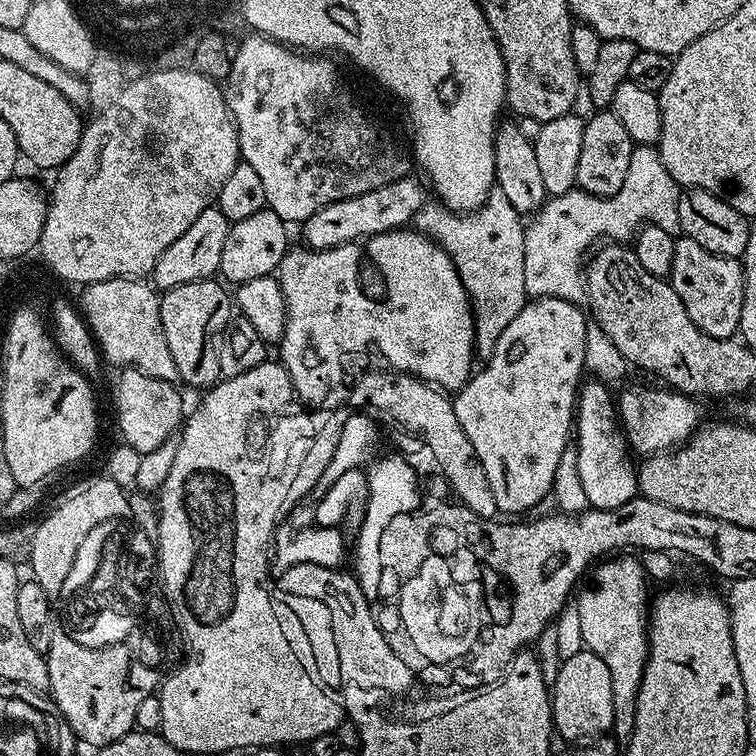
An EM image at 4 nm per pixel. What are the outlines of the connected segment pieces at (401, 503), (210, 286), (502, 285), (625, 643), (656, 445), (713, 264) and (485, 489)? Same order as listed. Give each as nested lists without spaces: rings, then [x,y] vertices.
[[[399,454],[384,456],[381,460],[374,461],[369,468],[366,468],[366,475],[368,479],[368,498],[365,507],[362,509],[364,520],[354,546],[354,566],[352,566],[352,572],[359,582],[359,588],[362,590],[363,596],[370,602],[374,602],[382,586],[384,563],[386,563],[381,550],[382,534],[385,533],[386,526],[390,526],[390,522],[394,522],[394,518],[415,513],[417,509],[421,507],[419,504],[420,496],[422,498],[422,484],[420,480],[419,482],[416,481],[416,476],[418,476],[417,469],[412,468],[411,465],[408,464],[407,459]]]
[[[212,278],[186,282],[167,289],[160,296],[162,330],[166,334],[166,346],[170,346],[174,366],[178,366],[183,383],[199,390],[207,390],[221,379],[218,350],[234,316],[234,300],[229,289],[223,283],[216,282]]]
[[[493,187],[482,207],[461,214],[454,213],[439,199],[426,198],[412,219],[411,227],[430,237],[450,254],[463,288],[473,300],[473,355],[483,364],[494,352],[502,331],[528,301],[525,290],[525,225],[521,213],[514,210],[500,188]]]
[[[616,554],[597,563],[591,573],[592,581],[585,586],[580,601],[575,601],[574,604],[582,622],[585,649],[598,654],[598,658],[602,658],[602,662],[606,662],[606,667],[610,669],[614,709],[610,734],[613,743],[622,752],[628,748],[630,738],[633,737],[636,696],[640,691],[642,674],[648,661],[650,631],[650,580],[641,561],[636,556],[628,555],[632,554]]]
[[[636,384],[618,396],[618,420],[623,435],[633,453],[641,452],[641,457],[655,456],[658,452],[671,450],[687,441],[688,437],[701,427],[700,408],[695,399],[685,396],[667,386],[643,388]]]
[[[681,235],[674,246],[670,283],[694,326],[710,334],[710,338],[730,340],[739,333],[744,297],[744,266],[739,259],[714,254],[706,246],[698,246],[694,238]]]
[[[376,370],[376,404],[378,408],[388,409],[392,416],[407,424],[409,428],[423,431],[428,443],[443,460],[444,470],[440,474],[448,482],[451,495],[457,496],[459,503],[479,516],[489,518],[497,515],[494,502],[494,490],[490,490],[490,482],[486,478],[486,470],[482,470],[482,462],[474,454],[474,446],[470,446],[470,438],[466,438],[466,430],[458,426],[458,414],[454,414],[452,400],[435,384],[411,376],[409,372],[389,372]]]

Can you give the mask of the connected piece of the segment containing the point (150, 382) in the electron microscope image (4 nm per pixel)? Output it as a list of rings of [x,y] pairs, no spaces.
[[[131,366],[121,372],[124,373],[116,380],[116,424],[124,435],[121,436],[123,443],[141,454],[155,450],[181,427],[185,412],[179,387],[165,380],[150,378]]]

